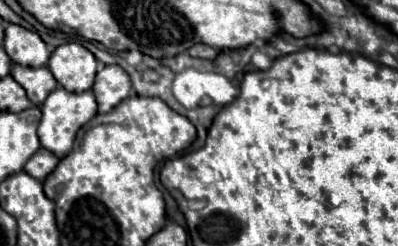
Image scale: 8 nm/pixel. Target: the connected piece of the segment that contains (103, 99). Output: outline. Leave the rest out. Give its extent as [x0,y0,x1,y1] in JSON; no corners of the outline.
[92,65,130,113]

